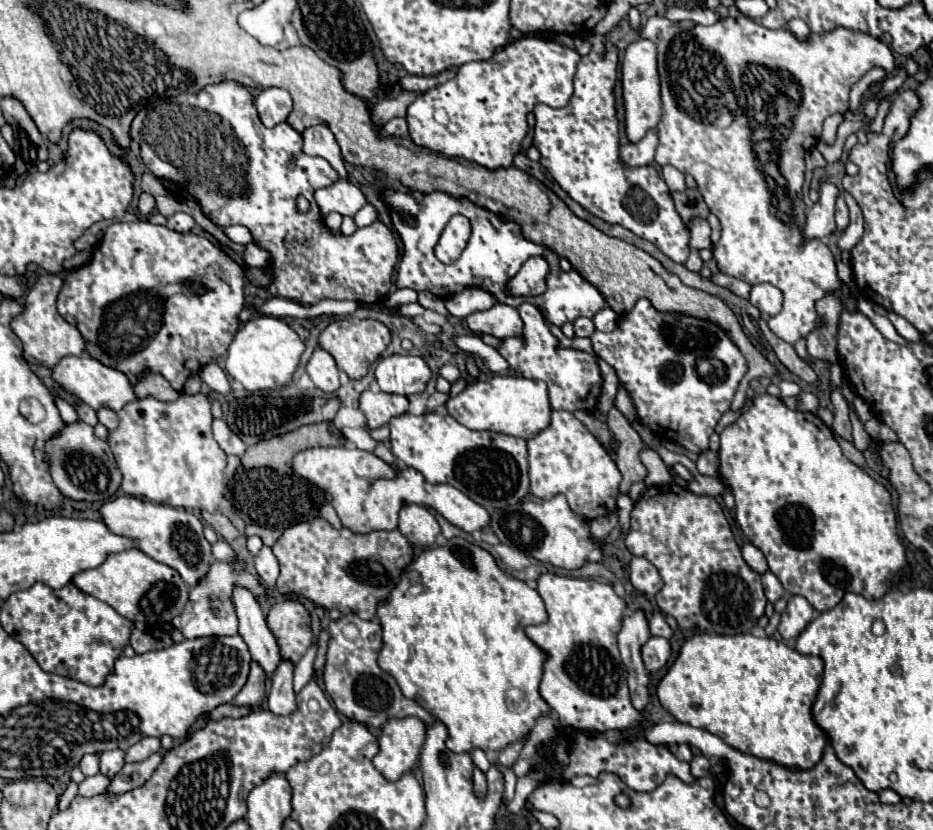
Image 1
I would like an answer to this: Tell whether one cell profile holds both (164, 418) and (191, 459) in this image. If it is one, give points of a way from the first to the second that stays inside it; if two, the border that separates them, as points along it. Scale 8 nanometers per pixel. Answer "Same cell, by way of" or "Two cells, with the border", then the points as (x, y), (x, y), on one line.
Same cell, by way of (192, 455)

